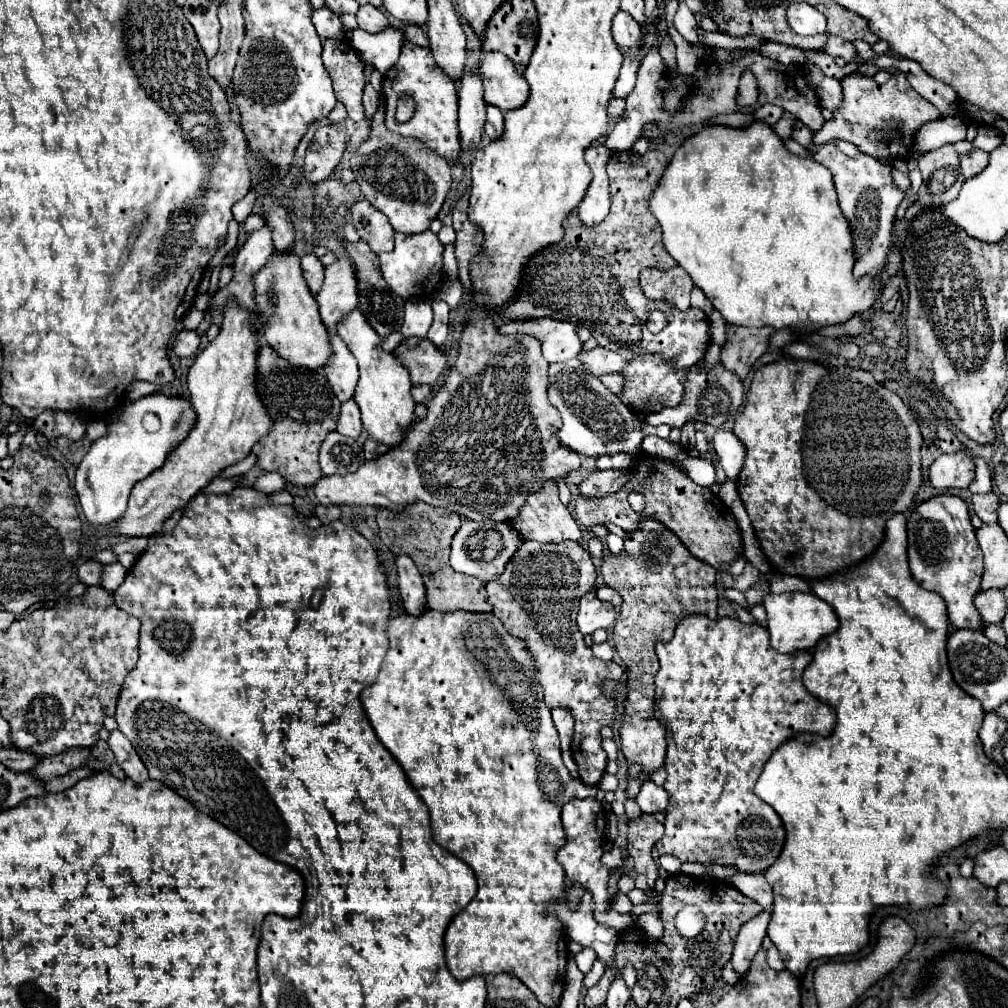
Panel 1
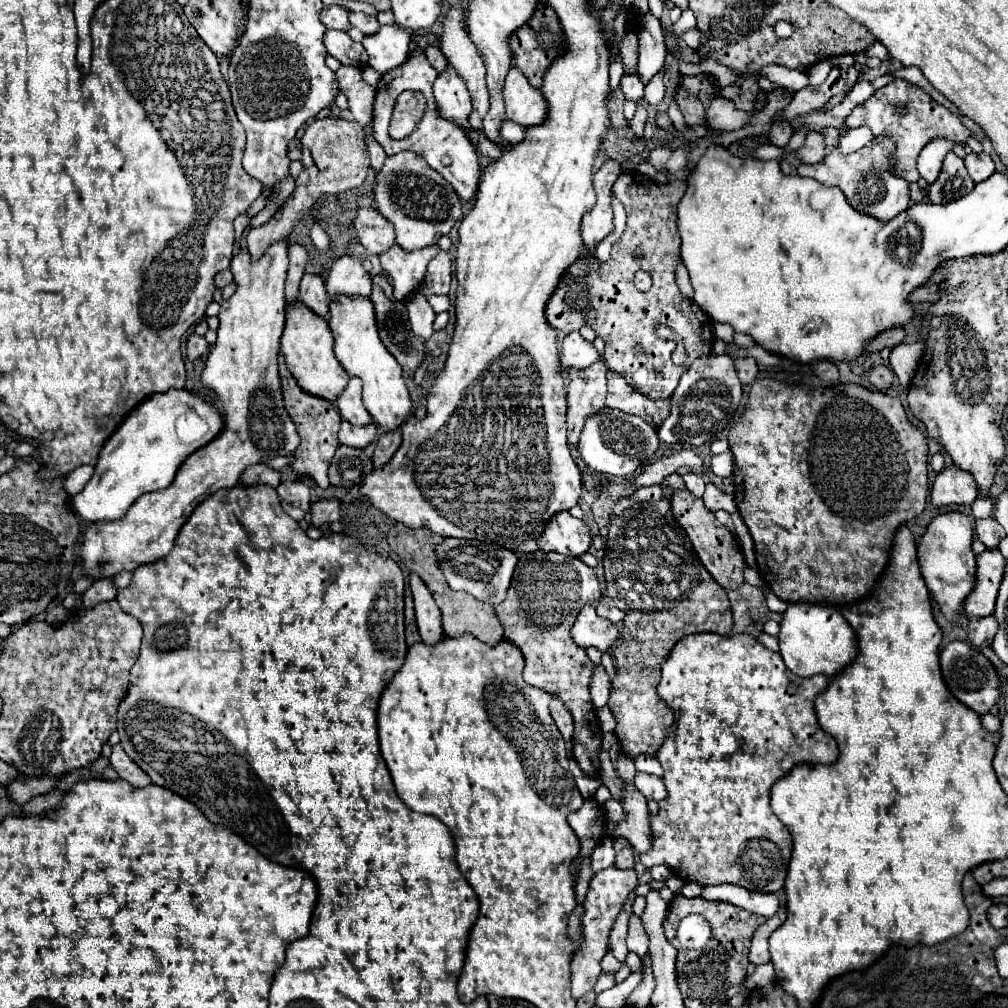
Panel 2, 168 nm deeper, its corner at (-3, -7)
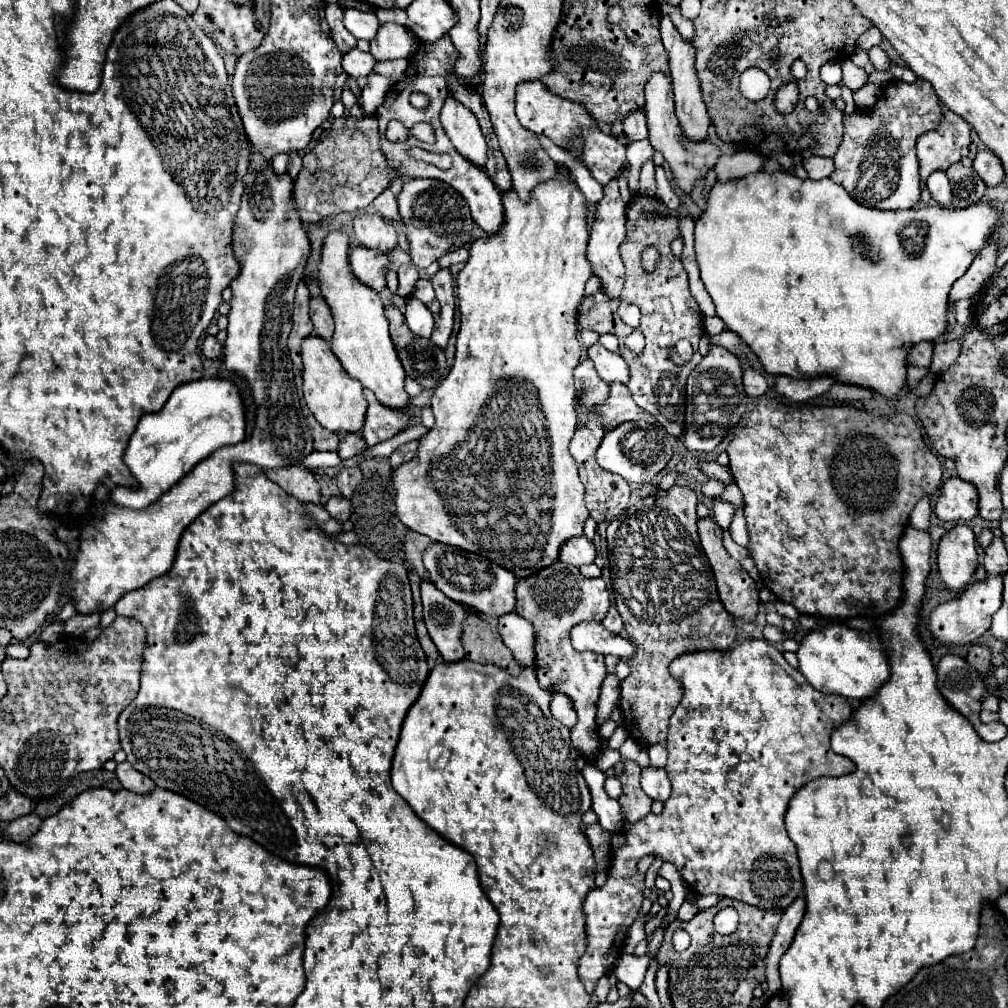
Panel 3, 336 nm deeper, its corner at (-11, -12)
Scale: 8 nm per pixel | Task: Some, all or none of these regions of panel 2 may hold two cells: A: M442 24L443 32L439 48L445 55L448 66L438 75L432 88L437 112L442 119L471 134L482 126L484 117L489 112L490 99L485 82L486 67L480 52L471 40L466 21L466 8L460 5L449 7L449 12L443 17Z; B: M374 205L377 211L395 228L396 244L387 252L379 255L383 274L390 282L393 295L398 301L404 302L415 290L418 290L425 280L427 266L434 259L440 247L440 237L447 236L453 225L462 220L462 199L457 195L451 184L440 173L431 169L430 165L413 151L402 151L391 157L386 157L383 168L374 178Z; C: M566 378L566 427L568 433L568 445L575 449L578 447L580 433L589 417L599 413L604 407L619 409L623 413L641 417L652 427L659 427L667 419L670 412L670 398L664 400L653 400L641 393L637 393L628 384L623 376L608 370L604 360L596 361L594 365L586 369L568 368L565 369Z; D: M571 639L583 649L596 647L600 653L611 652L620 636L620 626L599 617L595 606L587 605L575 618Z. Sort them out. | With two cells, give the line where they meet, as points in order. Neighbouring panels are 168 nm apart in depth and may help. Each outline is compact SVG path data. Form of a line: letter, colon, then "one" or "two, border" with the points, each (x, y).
A: two, border (448, 64), (454, 68), (462, 79), (469, 94), (472, 108), (468, 120), (473, 131)
B: two, border (395, 244), (408, 251), (423, 248), (430, 244), (437, 244)
C: two, border (608, 370), (605, 376), (606, 392), (604, 406)
D: one

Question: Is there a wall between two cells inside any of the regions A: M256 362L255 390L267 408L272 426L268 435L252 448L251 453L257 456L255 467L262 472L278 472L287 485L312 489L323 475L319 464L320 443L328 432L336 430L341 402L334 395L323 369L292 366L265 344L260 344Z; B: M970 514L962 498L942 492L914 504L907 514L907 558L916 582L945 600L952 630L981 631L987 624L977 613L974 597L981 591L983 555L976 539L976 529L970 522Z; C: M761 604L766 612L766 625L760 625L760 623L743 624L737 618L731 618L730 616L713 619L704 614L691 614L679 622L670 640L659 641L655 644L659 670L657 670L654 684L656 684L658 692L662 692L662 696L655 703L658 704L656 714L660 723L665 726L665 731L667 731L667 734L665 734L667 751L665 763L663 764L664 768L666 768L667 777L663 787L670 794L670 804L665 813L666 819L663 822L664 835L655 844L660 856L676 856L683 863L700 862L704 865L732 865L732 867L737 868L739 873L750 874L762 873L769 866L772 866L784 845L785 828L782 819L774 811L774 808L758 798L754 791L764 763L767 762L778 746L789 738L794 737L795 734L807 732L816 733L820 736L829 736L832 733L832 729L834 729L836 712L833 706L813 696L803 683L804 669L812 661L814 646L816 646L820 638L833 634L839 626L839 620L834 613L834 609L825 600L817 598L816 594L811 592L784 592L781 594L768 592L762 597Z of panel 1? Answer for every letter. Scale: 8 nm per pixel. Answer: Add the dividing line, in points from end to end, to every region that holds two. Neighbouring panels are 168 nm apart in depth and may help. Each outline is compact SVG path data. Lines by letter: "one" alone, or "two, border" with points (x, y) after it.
A: one
B: one
C: two, border (766, 625), (769, 644), (778, 652), (789, 653), (796, 649), (811, 651)

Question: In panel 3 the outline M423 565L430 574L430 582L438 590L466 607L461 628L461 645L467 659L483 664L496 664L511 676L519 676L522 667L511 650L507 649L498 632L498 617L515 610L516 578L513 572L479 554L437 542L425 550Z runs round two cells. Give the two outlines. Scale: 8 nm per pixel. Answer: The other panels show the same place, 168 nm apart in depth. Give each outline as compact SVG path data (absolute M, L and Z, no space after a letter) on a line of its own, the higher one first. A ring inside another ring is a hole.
M434 542L424 552L423 565L430 574L430 582L465 607L475 608L483 614L501 617L515 610L516 578L510 570L499 566L479 554L467 552L457 546Z
M466 607L461 628L461 645L467 659L483 664L496 664L511 676L519 676L522 667L501 639L498 617Z

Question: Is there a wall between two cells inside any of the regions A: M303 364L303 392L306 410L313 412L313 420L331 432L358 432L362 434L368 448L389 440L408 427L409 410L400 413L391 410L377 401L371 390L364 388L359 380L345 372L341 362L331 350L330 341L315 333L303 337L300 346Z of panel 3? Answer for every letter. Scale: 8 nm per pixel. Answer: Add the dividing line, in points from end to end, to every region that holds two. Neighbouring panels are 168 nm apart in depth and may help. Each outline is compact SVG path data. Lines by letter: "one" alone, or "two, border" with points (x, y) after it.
A: two, border (364, 388), (362, 393), (366, 401), (366, 410), (360, 432)

